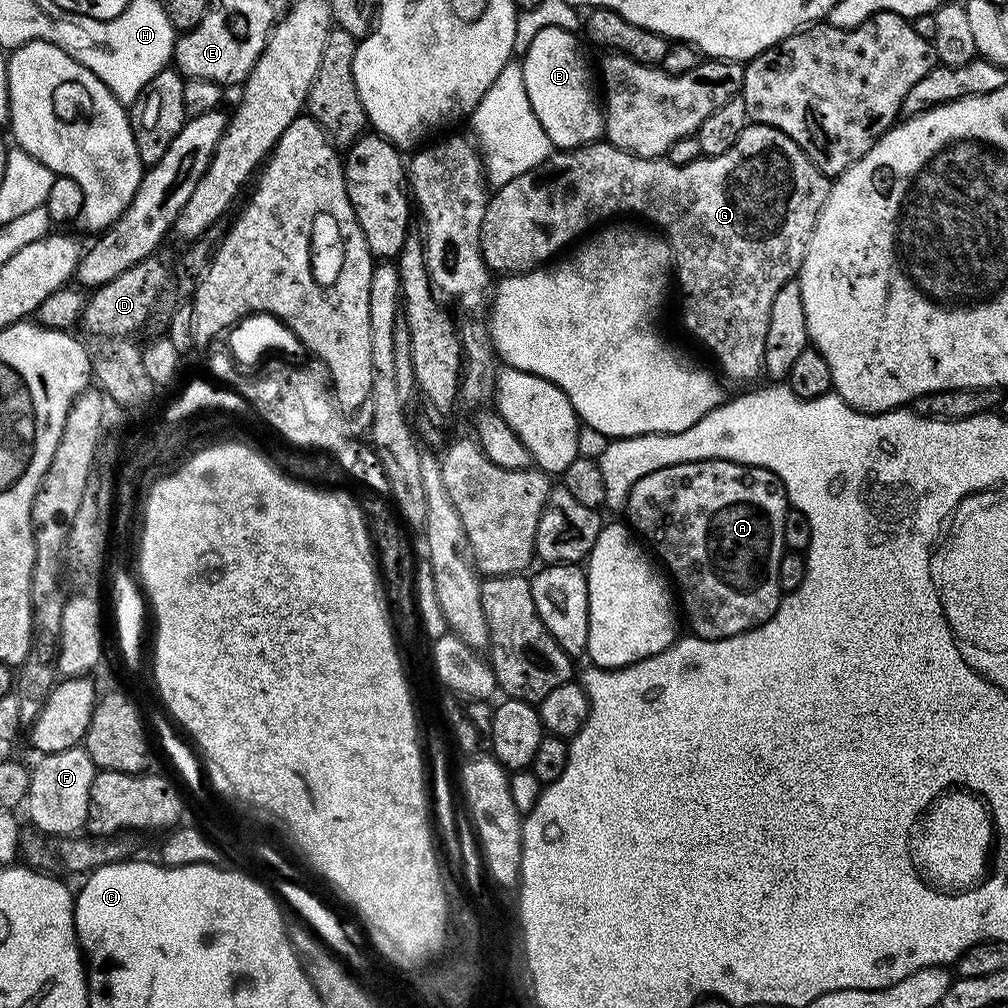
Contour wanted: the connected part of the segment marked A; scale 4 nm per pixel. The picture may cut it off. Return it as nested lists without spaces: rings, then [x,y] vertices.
[[[699,460],[678,466],[666,466],[662,470],[654,470],[654,474],[646,474],[646,478],[638,478],[638,482],[634,482],[634,486],[630,490],[628,501],[625,502],[622,512],[623,515],[628,515],[626,520],[631,531],[641,541],[648,540],[647,547],[653,553],[656,551],[660,555],[659,563],[661,565],[664,563],[672,571],[671,579],[674,584],[674,579],[676,579],[675,587],[678,589],[678,600],[682,605],[683,615],[684,612],[688,615],[688,624],[692,627],[689,628],[691,635],[701,636],[703,640],[721,640],[749,632],[752,628],[756,628],[762,622],[770,619],[778,610],[782,599],[782,593],[778,586],[778,562],[782,562],[786,551],[782,538],[782,526],[786,526],[786,514],[789,507],[782,482],[770,470],[755,468],[749,464],[739,464],[733,460]]]

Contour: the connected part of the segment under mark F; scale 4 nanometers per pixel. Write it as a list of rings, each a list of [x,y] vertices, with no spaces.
[[[80,746],[50,752],[41,755],[39,759],[28,779],[26,809],[32,819],[31,827],[48,838],[71,837],[87,825],[90,782],[94,782],[98,769]]]

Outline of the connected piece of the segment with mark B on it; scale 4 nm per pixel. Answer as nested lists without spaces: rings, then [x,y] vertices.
[[[546,26],[530,42],[530,46],[522,53],[524,81],[526,82],[526,98],[530,98],[530,106],[534,106],[534,114],[538,114],[538,122],[542,122],[542,130],[552,140],[557,149],[578,148],[581,144],[590,144],[601,139],[604,130],[604,110],[601,97],[598,95],[598,80],[594,68],[588,65],[580,44],[576,41],[575,31]]]

